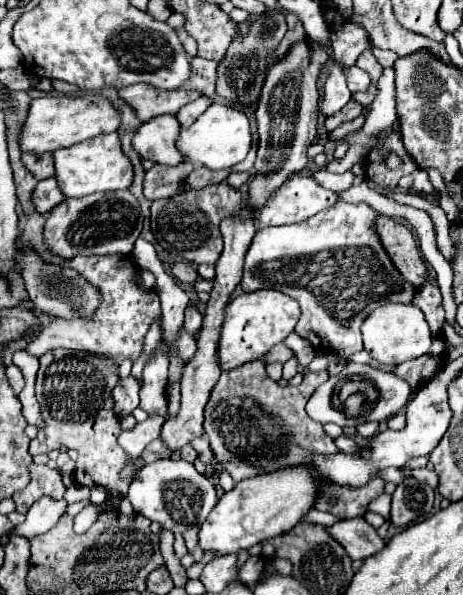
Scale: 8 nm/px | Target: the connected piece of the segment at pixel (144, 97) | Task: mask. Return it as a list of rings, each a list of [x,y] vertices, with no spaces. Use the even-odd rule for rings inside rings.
[[[132,84],[120,90],[120,96],[134,106],[136,116],[146,122],[162,114],[176,114],[182,106],[194,102],[202,96],[196,90],[172,90],[172,92],[156,92],[156,88],[148,88],[148,84]]]

